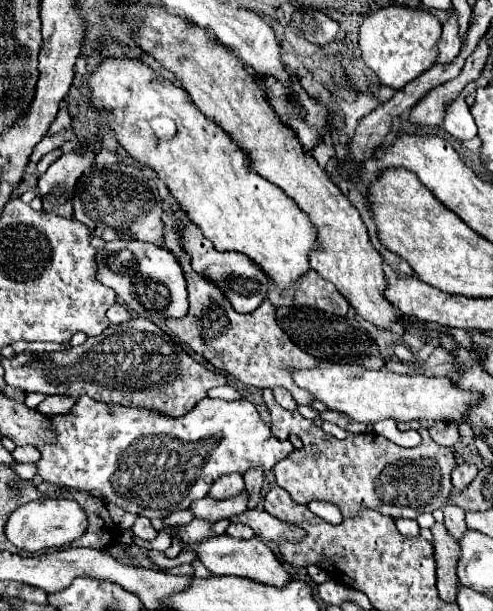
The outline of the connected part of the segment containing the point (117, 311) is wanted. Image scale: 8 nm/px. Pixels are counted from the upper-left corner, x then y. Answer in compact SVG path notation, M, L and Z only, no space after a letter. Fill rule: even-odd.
M112 305L112 307L108 309L106 317L110 319L110 323L124 323L124 321L128 321L128 319L130 319L128 311L126 311L122 305Z

